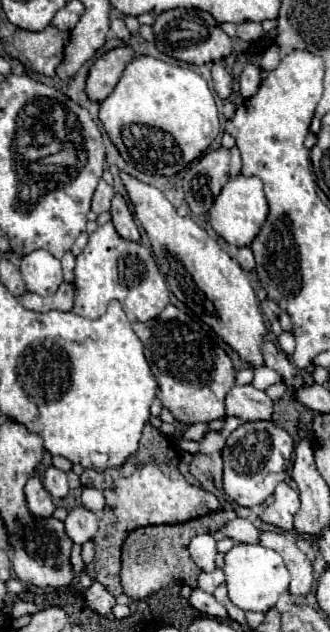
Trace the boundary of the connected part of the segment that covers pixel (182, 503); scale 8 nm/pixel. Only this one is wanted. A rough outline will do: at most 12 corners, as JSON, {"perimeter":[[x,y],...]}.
{"perimeter":[[150,422],[124,466],[84,470],[106,498],[96,580],[120,596],[120,546],[220,510]]}

